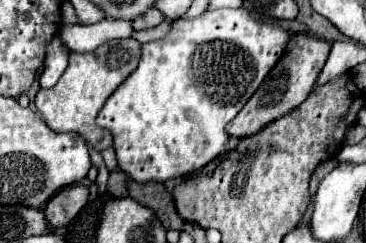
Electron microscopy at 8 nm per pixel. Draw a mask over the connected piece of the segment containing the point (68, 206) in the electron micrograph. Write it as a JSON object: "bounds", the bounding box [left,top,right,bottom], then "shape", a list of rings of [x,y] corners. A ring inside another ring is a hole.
{"bounds":[46,185,90,227],"shape":[[[72,185],[58,191],[46,205],[46,219],[52,227],[68,225],[86,205],[90,189],[86,185]]]}

